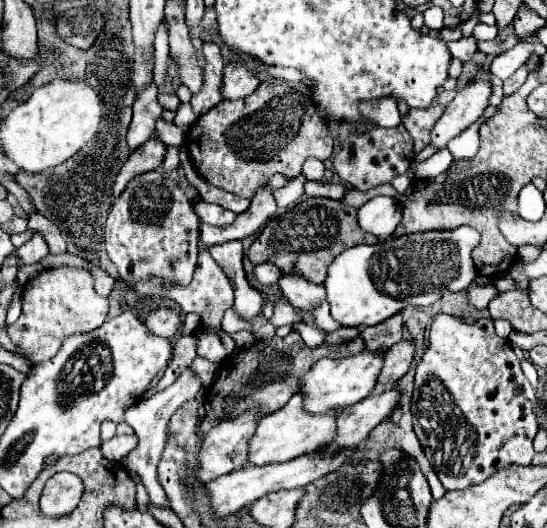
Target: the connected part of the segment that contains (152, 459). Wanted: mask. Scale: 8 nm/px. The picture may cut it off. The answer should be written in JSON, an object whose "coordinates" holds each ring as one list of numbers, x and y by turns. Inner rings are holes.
{"coordinates":[[185,369,185,371,179,375,179,379,177,379,171,387,167,387,167,389,163,389,163,391,157,391,155,395,151,395,151,397,147,397,147,399,143,399,143,401,137,401,137,405,131,405,131,407,127,409,127,413,125,413,125,423,133,427,137,439,139,439,137,447,127,455,125,465,131,467,131,469,141,477,143,485,145,485,147,491,149,491,151,503,155,503,155,505,159,505,159,507,165,507,165,501,167,501,165,491,163,491,163,487,161,487,159,481,157,481,157,465,159,465,159,459,161,459,161,451,163,451,163,447,165,447,165,433,167,433,169,417,171,417,187,399,193,399,199,389,201,389,201,381,199,381,189,369]]}

